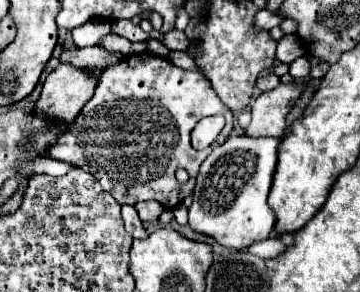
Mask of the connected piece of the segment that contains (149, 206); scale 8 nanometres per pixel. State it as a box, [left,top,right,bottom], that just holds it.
[135,201,165,221]

